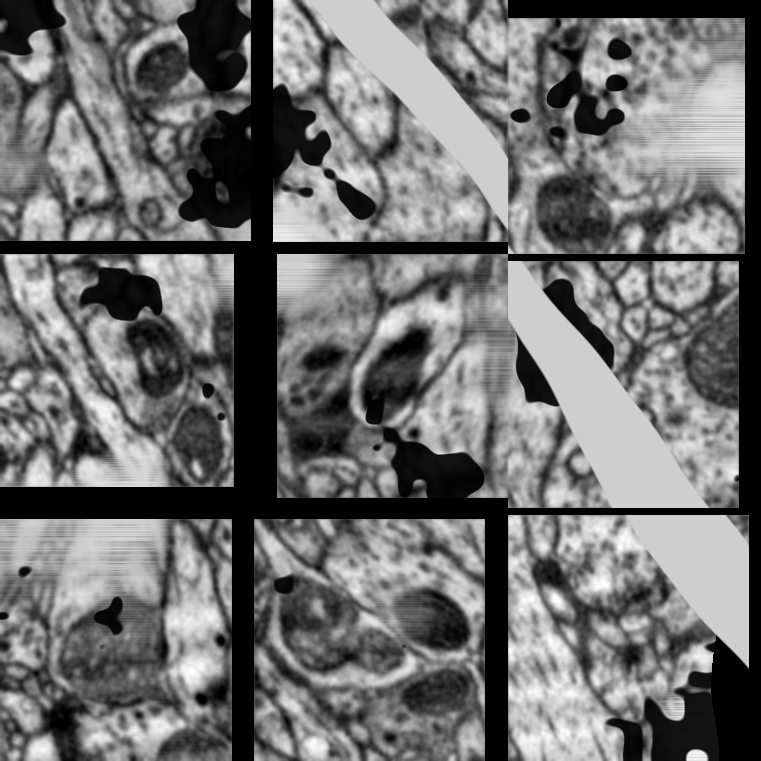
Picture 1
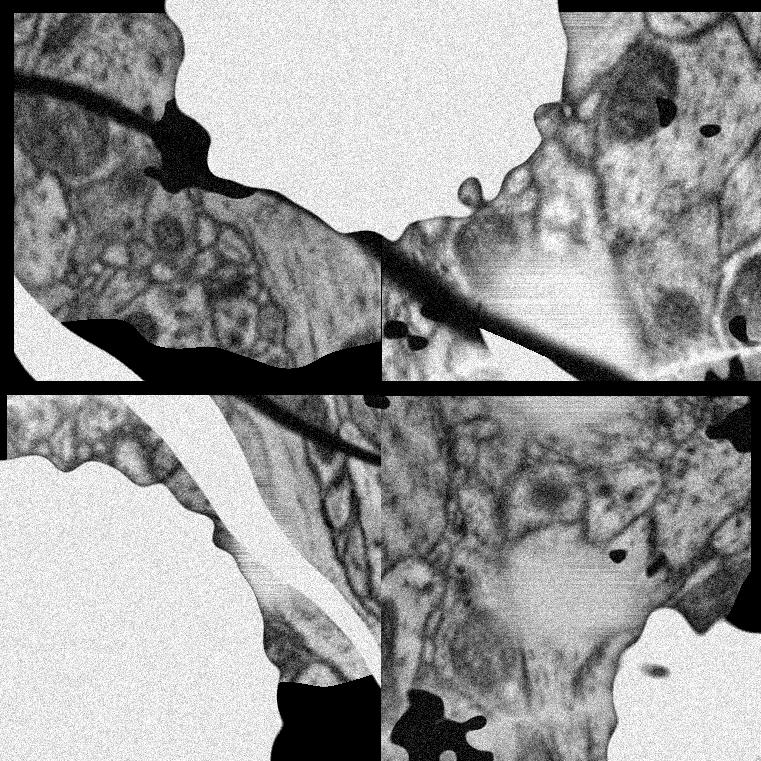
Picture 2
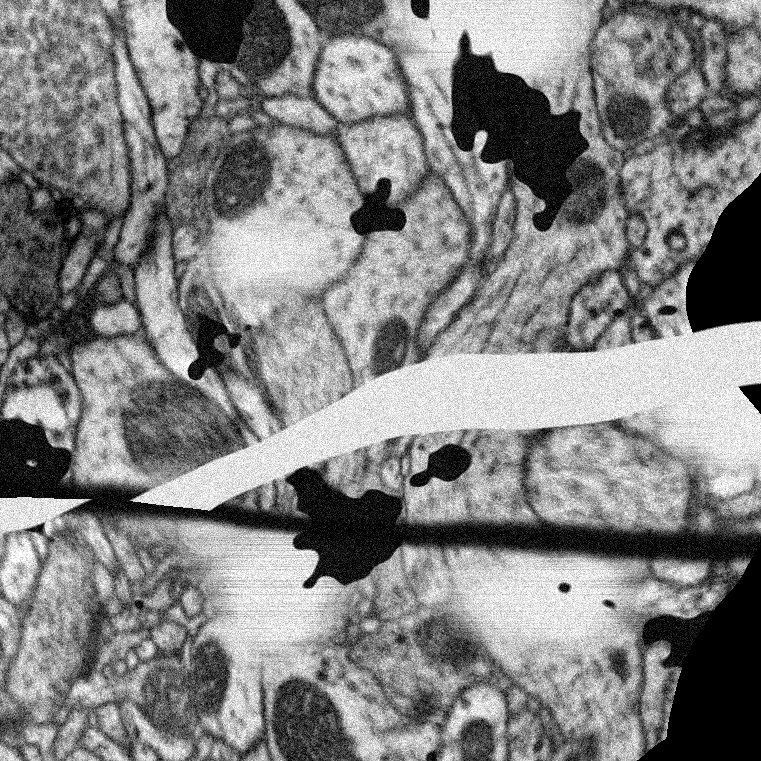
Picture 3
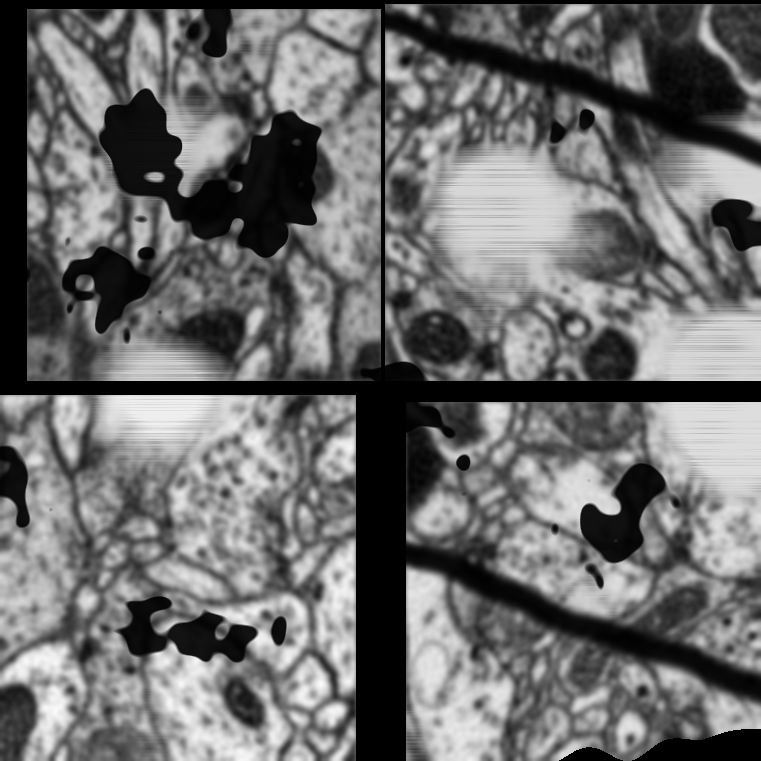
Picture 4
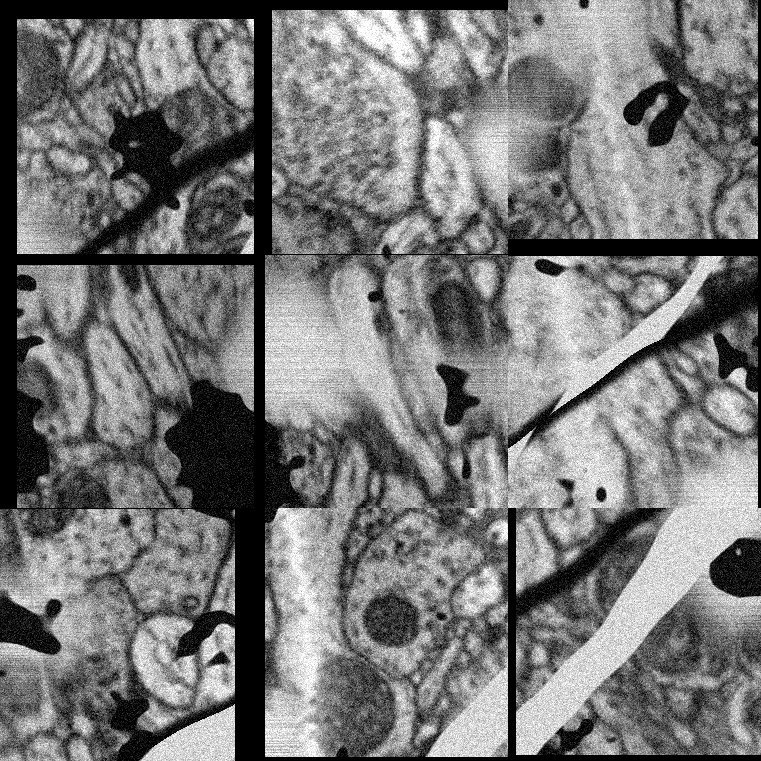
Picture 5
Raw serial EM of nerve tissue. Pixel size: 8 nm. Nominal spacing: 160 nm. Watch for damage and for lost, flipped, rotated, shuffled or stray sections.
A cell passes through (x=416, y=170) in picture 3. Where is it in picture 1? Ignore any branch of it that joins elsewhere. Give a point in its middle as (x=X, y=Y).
(x=360, y=82)

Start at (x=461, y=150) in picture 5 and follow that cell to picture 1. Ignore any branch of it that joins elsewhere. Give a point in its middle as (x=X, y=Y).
(x=69, y=150)

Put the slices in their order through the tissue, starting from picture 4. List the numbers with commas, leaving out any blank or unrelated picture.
4, 2, 1, 5, 3

